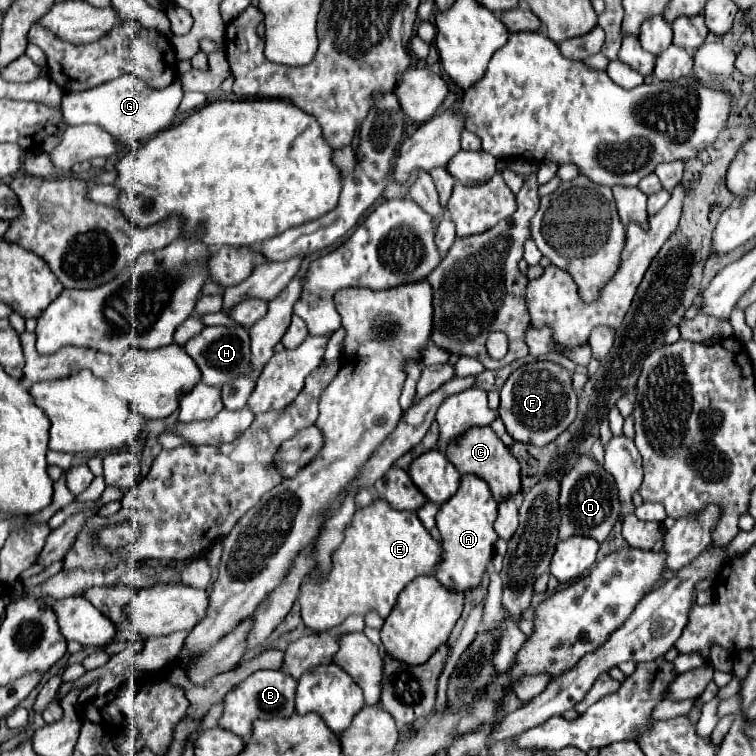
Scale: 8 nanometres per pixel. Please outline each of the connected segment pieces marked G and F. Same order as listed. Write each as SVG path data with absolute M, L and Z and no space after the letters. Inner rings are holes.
M124 75L100 87L94 87L92 91L66 91L64 103L60 107L68 125L94 123L106 129L116 139L120 139L122 143L136 143L140 139L150 139L172 123L182 95L184 91L180 87L180 79L174 79L164 89L154 89L134 75Z
M540 359L518 367L500 391L498 415L506 425L512 439L544 447L554 441L576 417L576 393L572 387L572 375L558 363Z

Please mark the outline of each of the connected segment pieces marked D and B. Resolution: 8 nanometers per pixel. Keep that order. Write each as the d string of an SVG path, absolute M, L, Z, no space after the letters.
M580 457L574 469L570 469L560 483L560 531L558 539L568 539L572 535L584 535L604 543L620 517L620 503L616 495L614 479L602 469L602 463L596 463L592 457Z
M260 669L238 683L230 693L224 697L224 711L218 725L226 731L232 731L246 739L250 735L250 727L254 719L276 719L276 717L290 717L294 713L294 693L296 693L296 679L280 669Z

